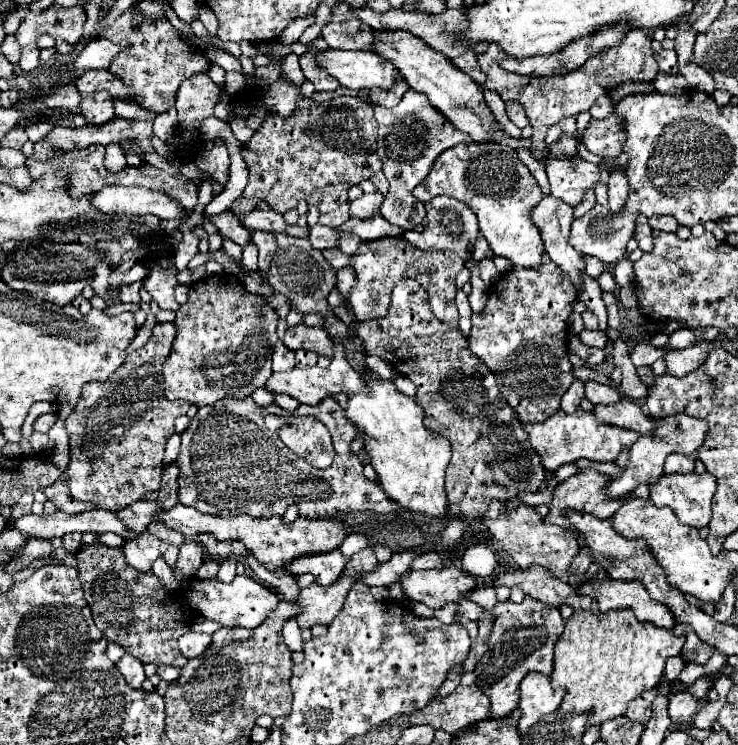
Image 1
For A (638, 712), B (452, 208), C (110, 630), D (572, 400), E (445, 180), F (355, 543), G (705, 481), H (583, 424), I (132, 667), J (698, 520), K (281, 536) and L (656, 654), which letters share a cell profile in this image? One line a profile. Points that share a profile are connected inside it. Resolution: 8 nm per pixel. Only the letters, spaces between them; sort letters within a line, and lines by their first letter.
A
B
C
D
E
F
G J
H
I
K
L

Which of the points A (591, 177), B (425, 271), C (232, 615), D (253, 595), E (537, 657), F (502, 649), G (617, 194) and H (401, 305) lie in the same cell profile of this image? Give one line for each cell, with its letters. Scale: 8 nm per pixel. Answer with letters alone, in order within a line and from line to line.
A
B
C D
E F
G
H

